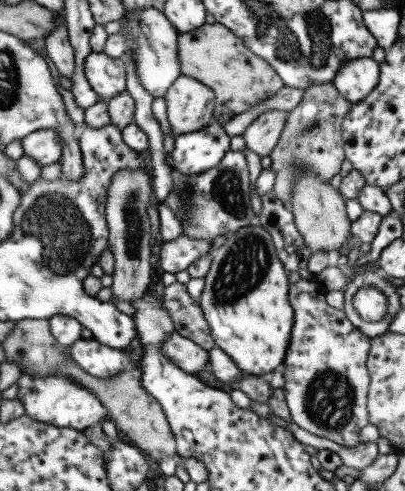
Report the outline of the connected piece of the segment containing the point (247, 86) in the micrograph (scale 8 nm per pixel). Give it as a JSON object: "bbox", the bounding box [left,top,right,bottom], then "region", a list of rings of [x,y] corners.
{"bbox":[176,24,283,124],"region":[[[202,24],[196,29],[180,33],[176,42],[176,56],[179,72],[191,77],[212,90],[213,117],[219,124],[248,111],[259,101],[272,97],[282,89],[283,81],[267,61],[256,57],[222,24]]]}

